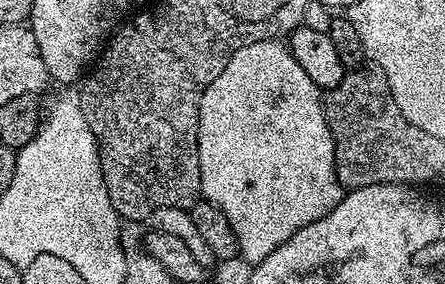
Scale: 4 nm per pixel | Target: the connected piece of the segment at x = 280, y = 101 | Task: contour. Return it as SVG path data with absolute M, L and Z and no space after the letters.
M285 44L249 45L232 55L228 67L224 67L224 71L220 71L220 75L216 75L216 79L212 79L212 83L206 87L200 107L196 110L196 148L200 159L202 197L220 207L224 215L228 215L228 223L232 223L232 231L236 231L241 260L250 261L249 263L264 260L268 255L272 255L272 251L276 251L276 247L280 247L280 243L300 231L300 227L312 223L315 217L327 217L332 209L338 207L340 186L338 172L334 166L334 136L324 115L324 93L316 83L312 83L312 79L308 79L304 67L296 63Z

